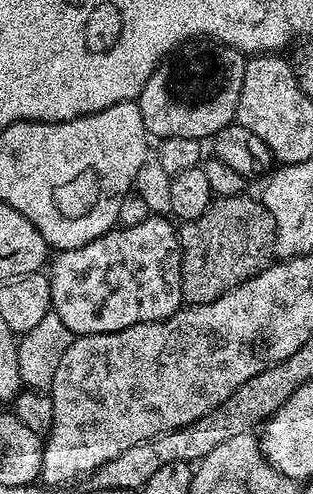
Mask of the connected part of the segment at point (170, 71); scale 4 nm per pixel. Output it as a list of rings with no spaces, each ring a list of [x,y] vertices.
[[[195,40],[190,44],[184,45],[182,48],[174,51],[170,56],[162,59],[159,67],[149,76],[149,80],[145,80],[145,88],[138,96],[139,107],[141,108],[141,120],[145,120],[145,128],[148,135],[152,139],[162,140],[172,138],[173,136],[189,136],[190,138],[198,138],[200,140],[210,139],[221,128],[232,125],[235,122],[235,113],[237,112],[237,104],[241,100],[241,84],[245,84],[245,68],[247,67],[248,55],[242,54],[237,48],[226,46],[223,42],[214,40]]]

